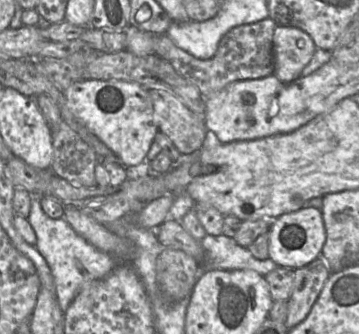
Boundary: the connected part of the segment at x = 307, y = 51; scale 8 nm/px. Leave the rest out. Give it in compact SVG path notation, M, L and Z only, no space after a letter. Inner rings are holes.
M277 25L273 34L273 74L283 83L291 83L301 76L315 50L313 40L305 31Z

